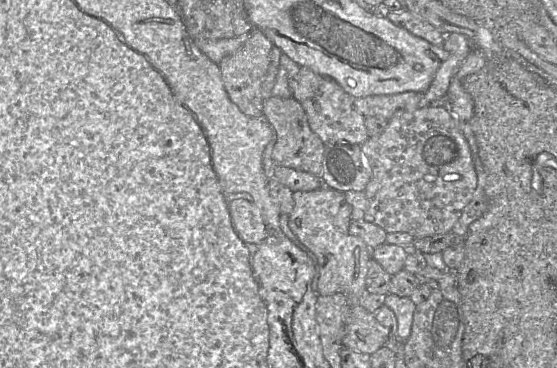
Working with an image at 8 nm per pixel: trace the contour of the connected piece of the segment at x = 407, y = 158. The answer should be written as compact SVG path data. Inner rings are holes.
M428 105L413 111L396 113L389 121L385 130L378 136L369 137L361 145L362 153L370 170L370 180L364 190L367 198L367 209L364 220L380 226L387 233L389 232L407 232L415 239L445 234L451 232L458 222L464 209L473 198L477 187L477 173L474 166L474 160L469 144L461 130L461 127L449 108L445 105Z

